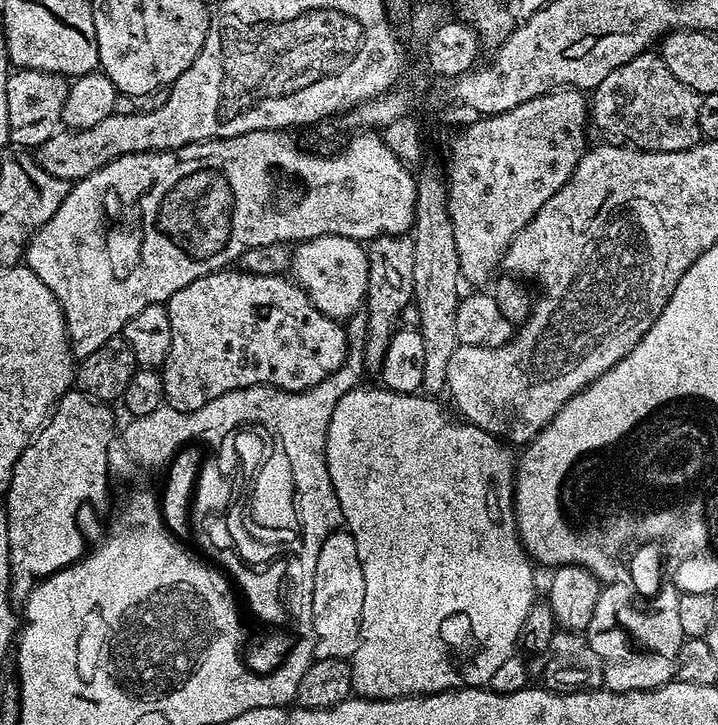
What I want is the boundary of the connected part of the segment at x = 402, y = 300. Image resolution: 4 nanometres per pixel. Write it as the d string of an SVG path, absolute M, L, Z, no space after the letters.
M411 235L380 236L371 241L368 253L368 294L366 297L366 312L368 308L368 337L364 340L364 360L370 367L380 370L384 366L386 350L392 341L392 335L401 323L400 311L414 300L414 242Z

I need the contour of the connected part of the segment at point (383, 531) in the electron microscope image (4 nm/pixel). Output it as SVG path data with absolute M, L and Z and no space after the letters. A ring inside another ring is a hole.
M357 386L351 388L345 396L342 397L328 427L328 443L326 445L326 459L328 461L328 473L332 479L332 485L336 491L336 497L340 503L340 514L347 531L351 532L354 542L358 546L358 558L362 562L362 578L366 578L366 598L362 602L362 622L360 623L360 641L358 650L350 657L352 665L352 691L357 697L366 700L394 700L401 696L431 696L433 692L451 692L458 688L479 688L487 685L488 680L506 662L506 658L513 655L520 639L522 622L526 622L526 614L531 610L534 597L532 597L532 568L534 564L526 555L524 546L520 542L520 537L516 531L516 510L514 507L514 477L518 471L517 461L512 460L512 456L507 452L505 441L492 436L486 430L476 427L471 422L464 424L455 424L450 417L444 413L444 408L436 398L429 398L424 394L405 394L403 392L390 392L383 386L377 388L364 388Z

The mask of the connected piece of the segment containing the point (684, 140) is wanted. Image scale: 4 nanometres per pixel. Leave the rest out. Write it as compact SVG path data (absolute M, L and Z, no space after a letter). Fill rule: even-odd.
M655 51L641 52L630 58L618 70L610 70L606 78L590 96L590 120L600 127L605 141L630 148L638 148L642 152L681 152L690 150L701 143L700 135L700 101L701 97L692 92L674 74L670 74L670 66Z

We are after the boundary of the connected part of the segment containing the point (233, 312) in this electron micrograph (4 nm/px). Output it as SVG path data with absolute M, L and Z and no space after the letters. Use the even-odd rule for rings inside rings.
M221 270L211 272L209 276L200 276L190 286L182 286L169 300L166 307L170 314L170 330L172 331L172 341L170 342L170 354L166 358L162 369L164 378L164 399L167 407L178 410L179 412L193 412L218 398L227 392L233 392L236 388L255 388L258 384L269 386L296 386L301 389L312 388L320 384L328 376L333 376L340 368L345 367L348 356L348 336L344 333L343 323L331 320L326 314L322 314L310 302L307 294L301 290L299 284L283 275L278 276L255 276L249 272L239 270Z

